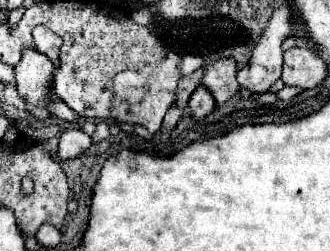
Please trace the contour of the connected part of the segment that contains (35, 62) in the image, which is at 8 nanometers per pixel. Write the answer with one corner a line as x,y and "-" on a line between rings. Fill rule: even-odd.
24,49
22,61
16,65
16,89
20,97
32,105
44,105
54,117
62,121
76,121
78,115
62,101
52,99
52,61
36,49

